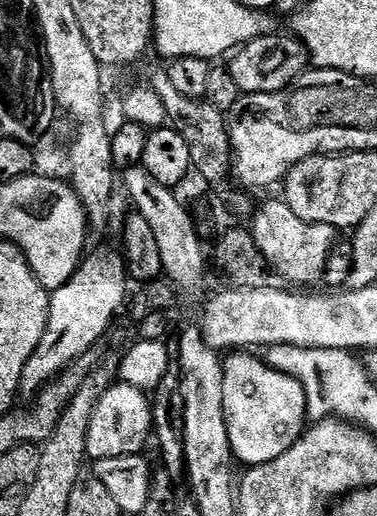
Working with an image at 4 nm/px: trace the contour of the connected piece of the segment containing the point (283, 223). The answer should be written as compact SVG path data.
M285 199L270 200L259 207L252 217L252 235L258 252L270 263L271 269L294 284L314 284L323 279L326 263L336 243L336 230L327 224L309 224L296 218Z

